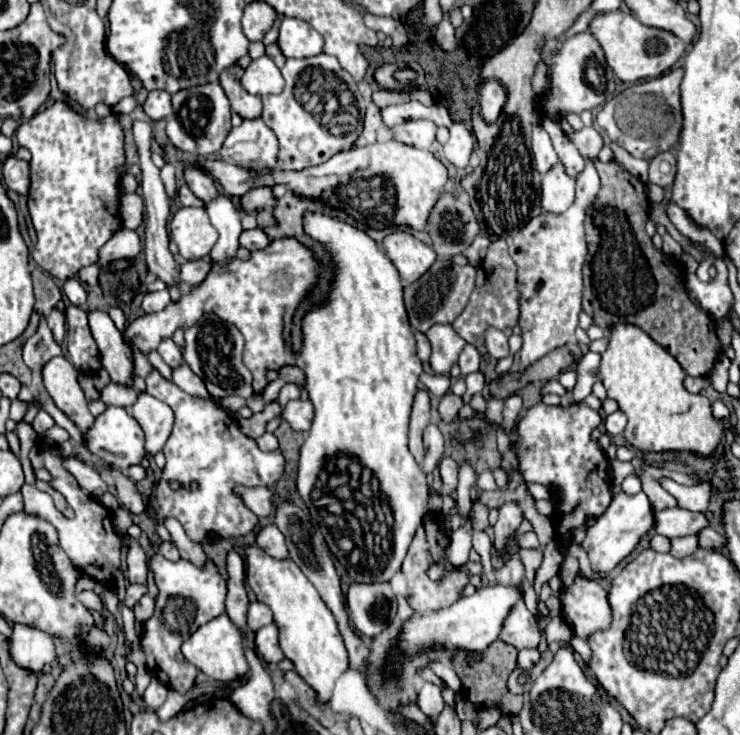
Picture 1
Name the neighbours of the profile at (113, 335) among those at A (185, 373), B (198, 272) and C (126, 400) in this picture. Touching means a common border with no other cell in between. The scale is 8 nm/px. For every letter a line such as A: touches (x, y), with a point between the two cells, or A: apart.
A: apart
B: apart
C: touches (121, 385)

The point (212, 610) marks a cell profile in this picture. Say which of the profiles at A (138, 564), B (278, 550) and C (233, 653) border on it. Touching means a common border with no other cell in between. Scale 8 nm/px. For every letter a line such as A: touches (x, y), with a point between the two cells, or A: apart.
A: touches (148, 562)
B: apart
C: touches (212, 619)

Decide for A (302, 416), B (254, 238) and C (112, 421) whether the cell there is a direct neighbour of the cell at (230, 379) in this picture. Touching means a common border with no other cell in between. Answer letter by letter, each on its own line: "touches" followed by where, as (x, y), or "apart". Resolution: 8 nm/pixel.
A: apart
B: apart
C: apart

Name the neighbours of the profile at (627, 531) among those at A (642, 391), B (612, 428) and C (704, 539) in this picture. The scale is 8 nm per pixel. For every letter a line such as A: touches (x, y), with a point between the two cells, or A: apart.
A: apart
B: apart
C: apart

